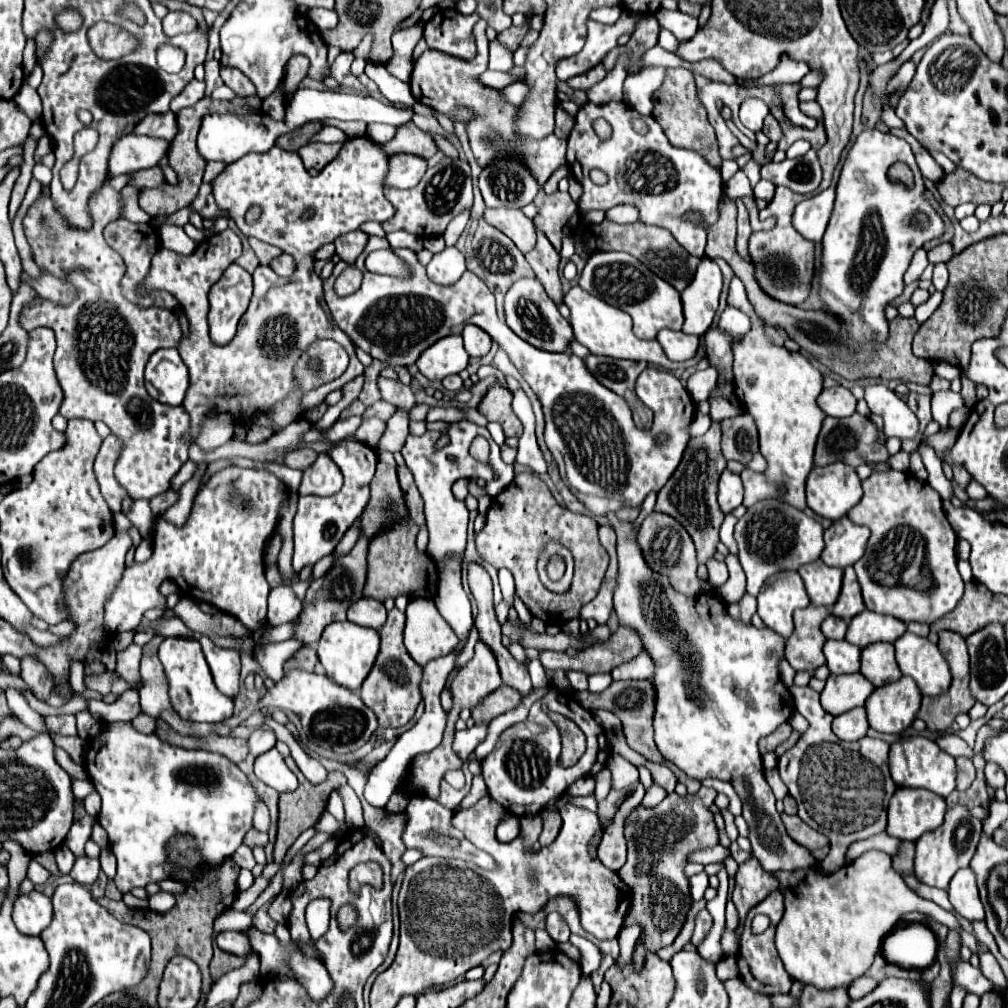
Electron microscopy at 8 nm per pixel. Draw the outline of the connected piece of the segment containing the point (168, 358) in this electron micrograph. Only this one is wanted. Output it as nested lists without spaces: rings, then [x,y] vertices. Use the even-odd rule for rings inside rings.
[[[159,349],[145,367],[145,387],[152,399],[181,405],[189,387],[189,371],[177,349]]]

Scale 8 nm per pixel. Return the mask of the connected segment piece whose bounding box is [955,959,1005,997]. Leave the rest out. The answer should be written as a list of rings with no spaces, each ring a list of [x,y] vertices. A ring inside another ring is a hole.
[[[957,959],[957,969],[955,969],[955,985],[965,987],[969,993],[975,995],[985,995],[989,991],[999,991],[1001,995],[1005,995],[1005,989],[995,987],[987,977],[983,977],[981,969],[975,969],[971,963],[963,963]]]

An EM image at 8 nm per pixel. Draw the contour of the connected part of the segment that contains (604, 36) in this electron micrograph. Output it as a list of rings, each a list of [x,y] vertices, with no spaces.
[[[623,9],[621,17],[613,25],[587,21],[589,33],[587,33],[585,47],[577,55],[567,57],[567,59],[561,61],[561,65],[559,65],[559,79],[567,81],[567,79],[571,79],[575,75],[581,75],[581,73],[589,71],[591,67],[595,67],[613,47],[617,47],[617,39],[621,35],[631,35],[633,33],[635,22],[637,24],[643,17],[643,14]]]

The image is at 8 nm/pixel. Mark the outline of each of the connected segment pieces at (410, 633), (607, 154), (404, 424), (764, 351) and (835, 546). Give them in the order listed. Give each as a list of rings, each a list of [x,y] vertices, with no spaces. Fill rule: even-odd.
[[[411,599],[407,605],[405,647],[415,663],[423,667],[431,659],[449,655],[457,649],[459,639],[449,623],[439,615],[431,599]]]
[[[611,101],[605,105],[585,103],[579,113],[575,115],[575,127],[569,135],[569,169],[573,177],[581,183],[583,195],[579,199],[579,213],[585,217],[593,209],[611,209],[621,203],[637,205],[641,213],[641,221],[647,225],[665,227],[671,235],[687,249],[687,253],[695,257],[705,255],[705,225],[715,223],[719,213],[719,199],[723,195],[723,181],[721,173],[711,167],[701,155],[689,149],[673,147],[661,125],[653,117],[645,117],[649,123],[649,133],[639,135],[631,127],[631,117],[639,117],[633,107],[625,105],[623,101]],[[605,119],[611,125],[609,143],[601,141],[593,131],[593,121]],[[591,169],[601,169],[609,177],[605,185],[595,185],[589,179]],[[687,213],[699,213],[703,223],[693,223]]]
[[[399,409],[387,421],[387,429],[385,429],[383,437],[381,437],[379,451],[391,451],[391,453],[401,451],[407,435],[409,435],[409,413],[403,411],[403,409]]]
[[[733,277],[731,287],[729,287],[729,297],[727,297],[727,305],[729,307],[741,307],[741,311],[745,315],[751,317],[751,329],[739,339],[739,343],[733,343],[733,355],[735,355],[735,363],[733,363],[733,371],[735,371],[735,393],[741,401],[741,405],[745,407],[747,413],[751,413],[755,417],[757,429],[759,429],[759,445],[761,445],[761,455],[767,459],[767,471],[757,475],[751,469],[745,469],[741,473],[743,485],[745,485],[745,499],[743,505],[751,507],[753,503],[761,501],[761,499],[781,499],[797,509],[805,509],[805,479],[809,475],[809,471],[813,469],[813,451],[815,451],[815,441],[817,435],[821,431],[821,423],[827,417],[819,405],[817,405],[817,397],[823,389],[823,375],[809,363],[809,359],[805,355],[801,355],[799,351],[789,351],[785,347],[779,347],[773,343],[773,339],[763,331],[763,319],[757,317],[757,313],[753,311],[753,305],[749,305],[745,287],[741,283],[739,277]],[[785,485],[787,493],[783,497],[779,497],[777,487]]]
[[[841,517],[841,521],[835,521],[825,531],[825,549],[821,553],[821,559],[829,567],[839,569],[855,565],[865,553],[867,539],[869,539],[867,527],[855,525],[853,521],[849,521],[849,517]]]

